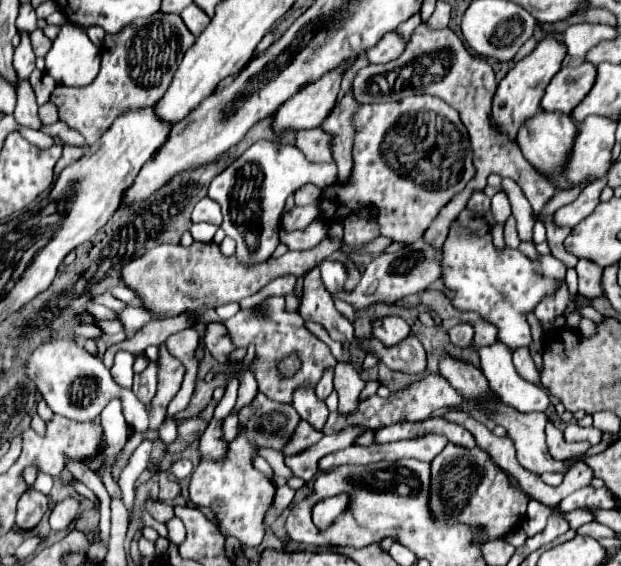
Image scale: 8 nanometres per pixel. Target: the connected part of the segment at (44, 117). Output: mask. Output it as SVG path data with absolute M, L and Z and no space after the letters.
M52 102L44 104L44 106L40 108L40 120L42 120L44 124L54 124L54 122L58 120L58 108L56 108Z

